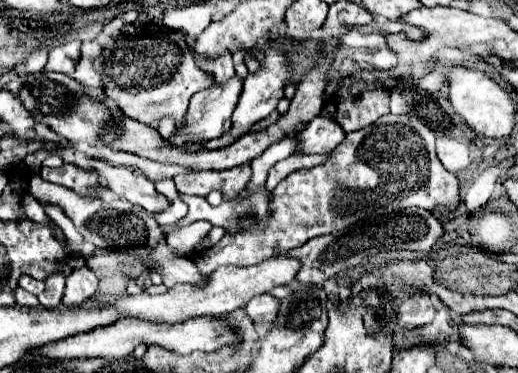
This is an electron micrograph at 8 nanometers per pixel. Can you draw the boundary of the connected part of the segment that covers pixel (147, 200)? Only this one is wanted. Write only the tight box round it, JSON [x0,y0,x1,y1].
[24,148,168,214]

